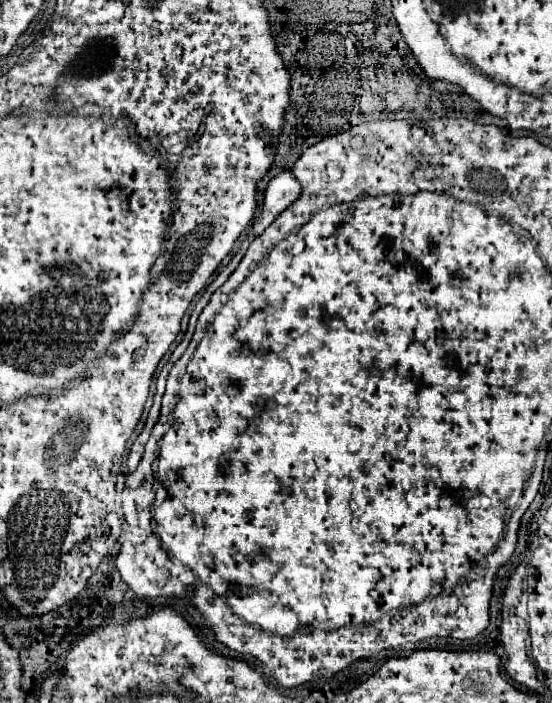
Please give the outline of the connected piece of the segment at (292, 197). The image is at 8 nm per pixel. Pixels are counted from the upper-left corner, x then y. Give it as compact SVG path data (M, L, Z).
M290 171L276 175L264 189L264 205L260 217L252 223L250 237L258 237L288 205L292 205L300 195L300 183Z

